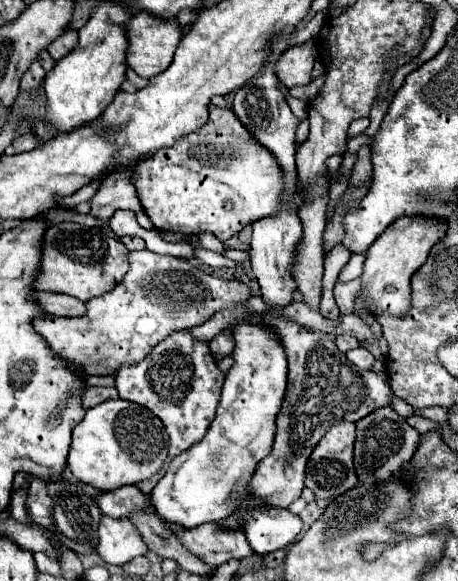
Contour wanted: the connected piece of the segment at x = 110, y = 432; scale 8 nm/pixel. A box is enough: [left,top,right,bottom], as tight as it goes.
[68,398,168,490]

